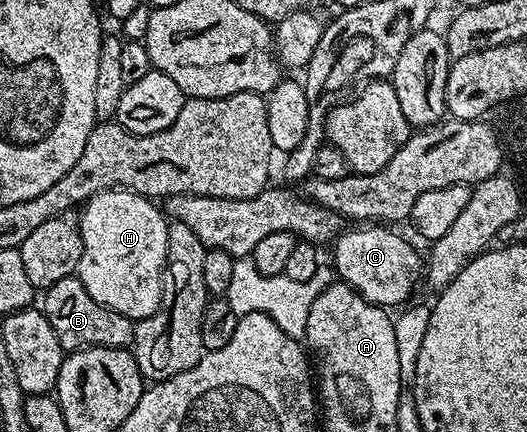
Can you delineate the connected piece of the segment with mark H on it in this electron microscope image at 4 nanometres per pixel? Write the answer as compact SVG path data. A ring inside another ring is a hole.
M101 191L86 200L81 208L82 219L80 215L77 220L82 234L82 252L76 272L78 280L82 282L84 289L88 289L92 301L116 313L124 313L124 317L135 321L156 313L162 296L162 271L166 268L170 223L163 208L154 203L157 202L153 198L138 195L135 191Z

